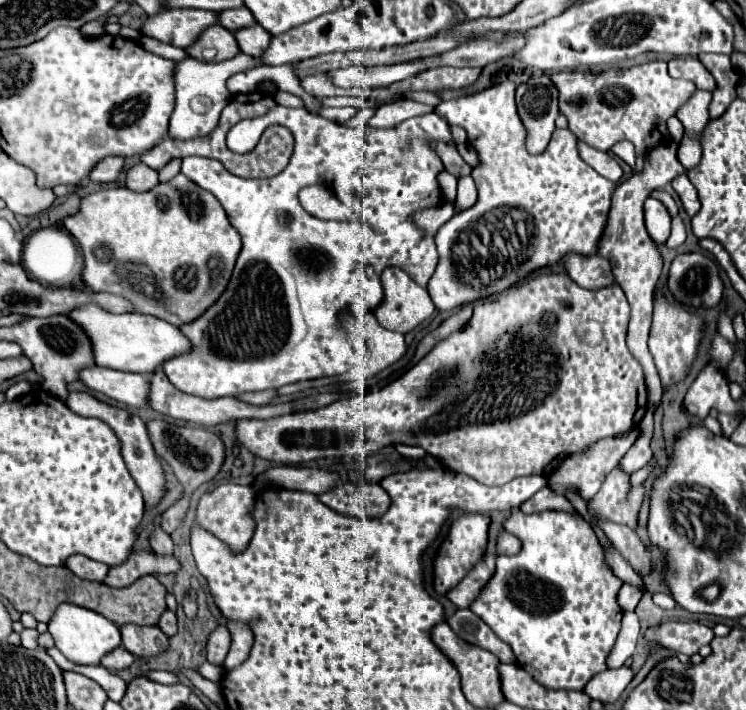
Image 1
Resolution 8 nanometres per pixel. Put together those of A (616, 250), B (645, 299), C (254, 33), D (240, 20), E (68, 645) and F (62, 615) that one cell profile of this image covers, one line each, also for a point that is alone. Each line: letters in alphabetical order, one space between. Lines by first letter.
A B
C
D
E F

